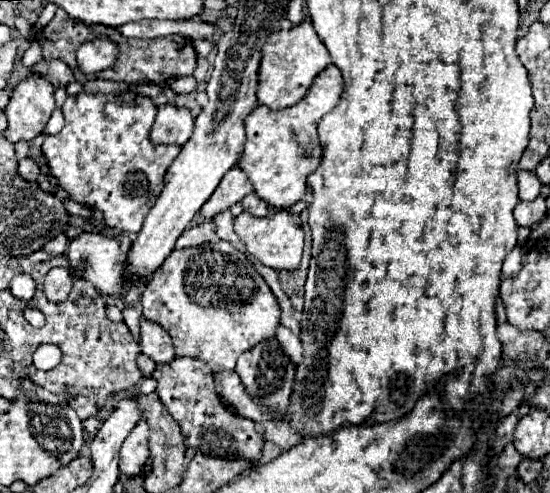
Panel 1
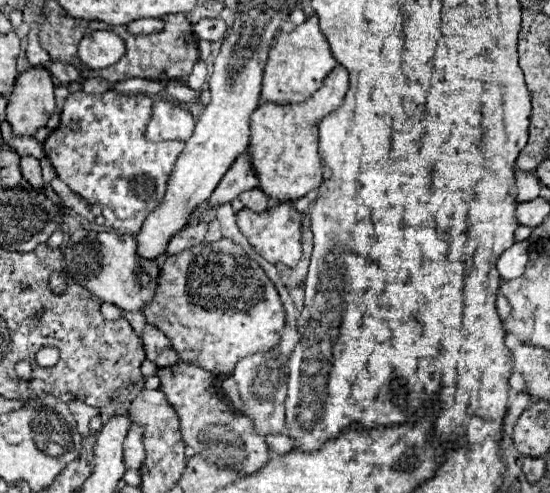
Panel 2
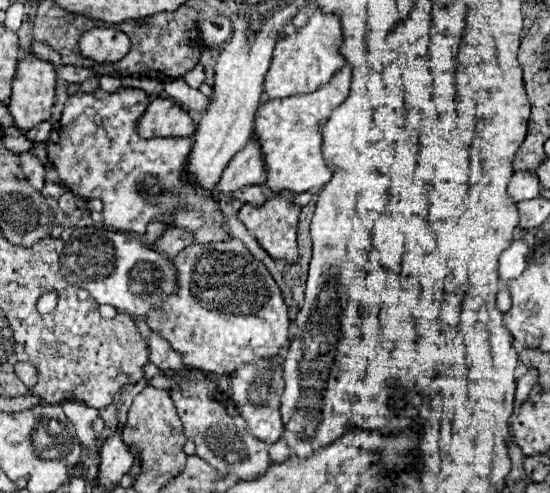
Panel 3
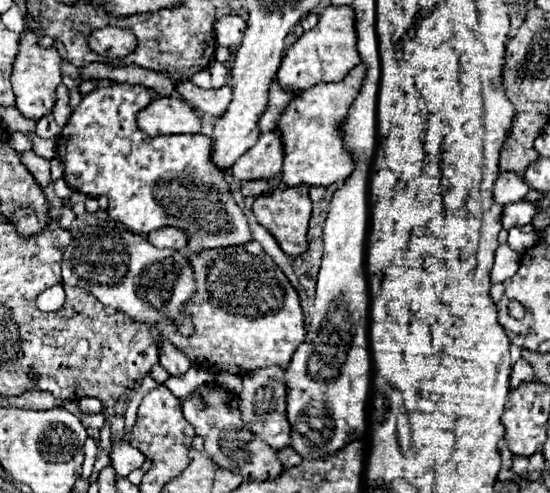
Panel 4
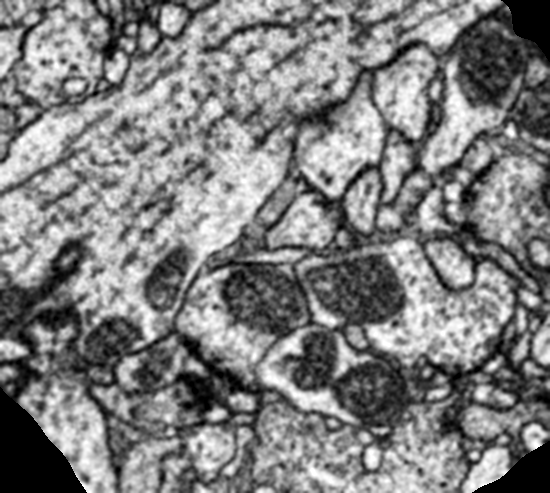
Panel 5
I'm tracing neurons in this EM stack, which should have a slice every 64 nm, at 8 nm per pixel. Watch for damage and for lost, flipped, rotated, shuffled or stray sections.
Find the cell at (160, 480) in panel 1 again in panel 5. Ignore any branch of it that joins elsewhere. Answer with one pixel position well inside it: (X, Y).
(206, 448)

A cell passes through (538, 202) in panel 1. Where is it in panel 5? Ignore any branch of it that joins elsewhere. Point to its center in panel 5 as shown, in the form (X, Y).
(147, 35)

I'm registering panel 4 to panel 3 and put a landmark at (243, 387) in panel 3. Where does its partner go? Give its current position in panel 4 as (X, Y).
(251, 387)

